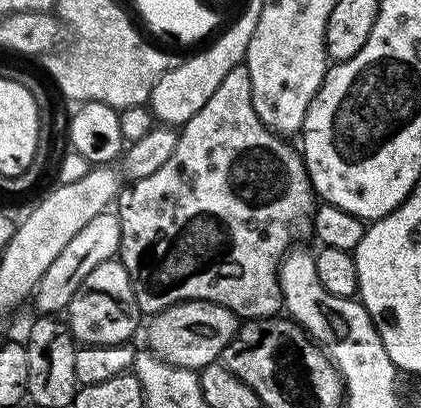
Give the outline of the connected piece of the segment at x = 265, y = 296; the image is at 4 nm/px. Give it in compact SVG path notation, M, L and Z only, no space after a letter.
M243 64L232 68L232 72L228 72L228 76L224 76L224 81L216 88L216 92L212 92L212 97L204 103L204 108L200 108L200 112L196 112L196 116L192 116L192 120L188 120L178 130L178 143L176 148L172 152L172 157L169 158L158 171L153 172L150 176L146 176L138 181L131 181L129 185L125 187L119 193L116 199L116 213L118 216L118 223L120 224L120 244L118 245L117 257L124 264L124 268L128 272L130 277L130 283L134 289L134 295L138 301L138 307L142 310L143 315L153 316L158 313L159 310L168 308L169 306L175 306L177 302L215 302L220 304L224 308L228 308L233 314L237 314L239 319L242 320L257 320L259 318L273 318L283 309L282 293L280 292L280 284L278 283L278 268L282 264L282 259L290 253L294 242L297 238L311 237L314 229L314 211L316 209L316 195L314 192L314 185L310 183L310 177L306 171L306 163L302 160L302 155L297 149L294 150L289 146L287 139L281 134L275 134L274 131L269 130L267 126L260 120L260 116L256 116L256 108L252 108L252 80L248 76L248 68Z

